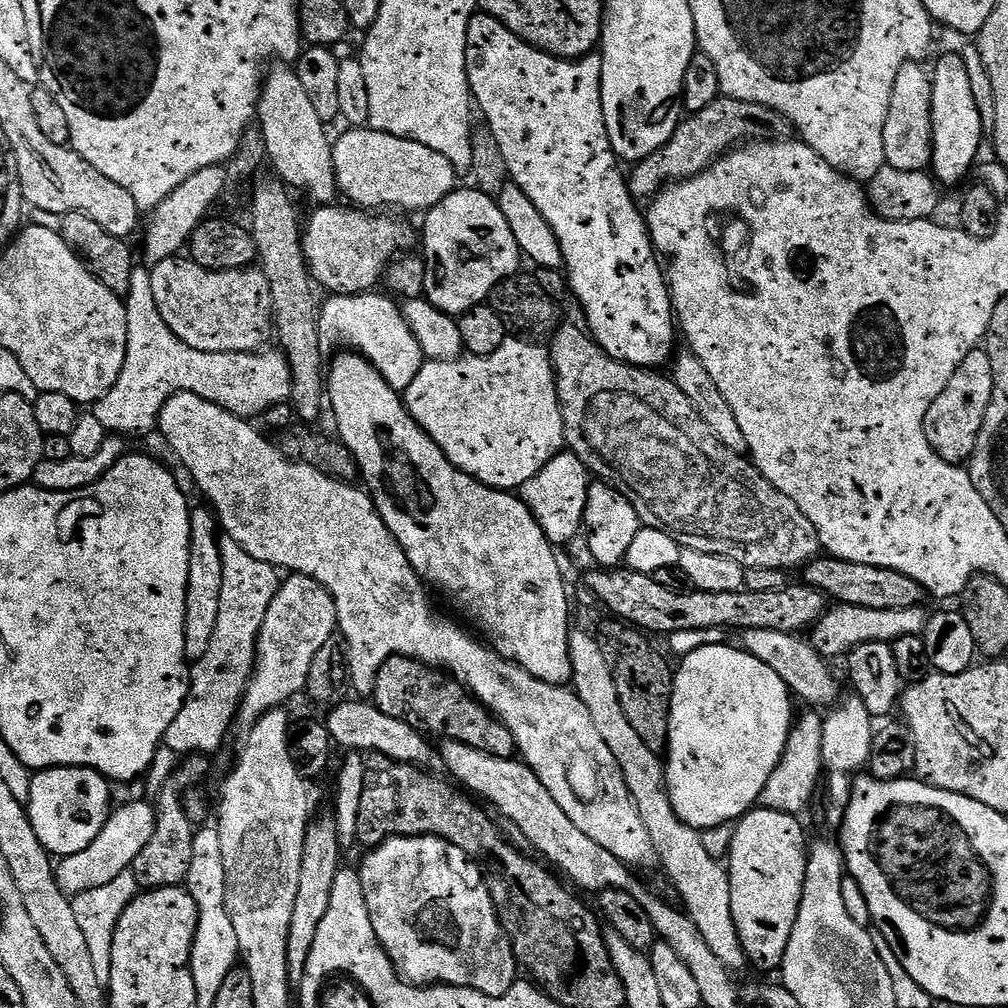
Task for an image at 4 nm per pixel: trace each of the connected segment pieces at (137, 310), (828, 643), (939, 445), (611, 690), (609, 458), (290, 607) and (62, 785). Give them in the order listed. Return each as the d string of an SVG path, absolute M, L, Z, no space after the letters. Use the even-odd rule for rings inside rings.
M133 267L130 278L130 290L124 305L128 319L128 345L126 346L126 362L122 366L122 374L118 374L118 382L94 406L98 422L102 422L109 434L121 437L140 436L157 427L160 423L160 411L168 399L179 392L193 392L204 400L225 408L230 414L241 418L260 418L270 406L287 404L292 398L292 375L288 359L279 350L257 350L254 352L203 352L194 350L162 322L162 314L158 314L158 302L154 302L154 286L152 273L147 267Z
M836 604L829 607L816 621L810 632L810 643L825 658L833 658L832 656L844 658L852 649L862 646L866 642L891 644L898 638L921 635L930 617L930 612L926 609L927 607L921 606L906 610L870 610L862 606Z
M977 348L962 360L954 377L947 383L946 390L931 404L924 419L926 440L940 458L958 465L963 465L971 459L992 396L993 366L988 352Z
M572 630L568 634L568 649L572 667L571 687L586 710L590 710L590 718L593 719L598 734L602 734L606 746L610 746L610 754L614 754L617 759L622 778L626 778L626 786L634 798L634 806L638 806L638 814L650 834L650 842L654 842L659 867L664 867L665 874L672 879L672 884L680 895L679 903L683 911L698 926L698 934L706 938L706 946L714 950L718 962L725 964L729 972L739 974L746 968L748 959L742 950L742 942L734 926L734 914L730 910L727 867L719 859L710 856L702 844L700 832L678 818L670 802L665 761L657 753L651 752L646 743L642 742L641 735L630 726L599 639L588 632Z
M561 323L550 341L552 368L556 371L556 393L562 408L564 443L588 467L588 471L593 477L599 478L605 484L611 484L613 488L619 488L627 495L628 501L636 507L636 513L643 527L657 528L670 534L670 538L677 540L681 548L702 550L706 554L722 554L722 558L734 558L734 562L741 564L744 569L766 566L781 570L789 570L788 568L800 570L809 560L814 560L821 555L820 535L818 530L814 530L814 522L810 522L810 518L806 518L806 514L802 514L802 510L798 510L798 506L794 506L794 502L790 502L790 498L786 498L786 494L782 494L782 490L778 490L778 486L771 484L756 469L756 465L747 455L730 450L730 446L726 446L716 437L714 430L710 430L710 426L706 426L706 422L702 422L702 414L698 414L698 410L694 410L694 402L690 402L690 398L686 398L686 394L682 394L682 390L678 390L678 386L671 378L667 375L659 376L661 374L659 371L650 368L623 364L610 358L610 354L606 354L606 350L597 346L595 340L581 325L580 328L576 324Z
M292 574L281 583L276 591L274 602L270 602L270 610L266 610L266 622L262 622L260 633L256 639L256 664L252 668L252 677L248 679L248 687L244 689L244 701L240 704L239 723L251 726L275 708L287 705L291 696L296 696L308 687L310 666L314 666L314 654L322 650L337 635L336 607L332 596L312 576Z
M46 768L33 775L26 805L28 817L38 842L49 854L56 858L78 854L98 838L114 808L108 787L106 777L93 768Z

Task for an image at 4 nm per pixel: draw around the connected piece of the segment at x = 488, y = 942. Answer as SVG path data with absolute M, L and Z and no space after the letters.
M391 836L389 840L383 840L381 844L375 845L369 852L372 853L361 864L358 864L362 894L366 898L366 906L370 910L370 922L374 926L374 934L392 960L392 965L405 980L421 986L449 984L455 988L473 988L487 996L501 996L512 989L518 979L518 965L512 949L512 940L508 937L507 932L501 929L496 907L490 898L490 890L474 860L471 860L457 844L452 844L449 840L443 840L437 836Z

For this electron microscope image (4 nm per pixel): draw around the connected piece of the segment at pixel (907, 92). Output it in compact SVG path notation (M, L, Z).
M923 63L904 64L894 80L894 90L890 94L890 110L886 114L886 126L882 130L882 146L884 147L884 163L894 170L910 170L911 172L925 171L932 163L932 77L929 69L924 69Z

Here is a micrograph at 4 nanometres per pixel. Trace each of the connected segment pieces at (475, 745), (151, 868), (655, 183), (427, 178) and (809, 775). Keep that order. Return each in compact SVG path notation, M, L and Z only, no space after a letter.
M391 656L386 662L382 662L382 666L376 672L376 685L372 691L371 699L374 701L376 707L382 710L382 714L390 714L390 718L398 718L399 720L404 720L412 728L417 730L423 729L423 731L428 734L433 734L432 732L445 732L443 735L447 737L447 739L457 740L460 744L465 744L474 750L490 754L494 758L502 758L503 760L513 759L513 757L517 755L516 739L514 738L514 734L510 731L510 729L508 729L508 727L506 727L506 725L504 725L501 720L497 720L496 717L493 716L492 713L489 712L488 709L485 708L484 705L481 704L480 701L477 700L476 697L473 696L472 693L464 687L463 684L452 678L447 678L448 680L444 680L443 675L445 676L445 673L441 671L439 667L423 664L420 660L412 660L408 656Z
M188 754L183 757L180 769L165 782L165 792L161 794L160 801L155 801L156 825L154 834L150 834L150 842L146 842L142 854L134 858L130 871L139 882L141 889L174 888L183 885L188 878L190 862L194 858L194 838L197 829L186 818L184 801L181 794L190 788L195 788L208 772L209 757L204 754Z
M725 95L710 102L706 110L685 115L674 130L670 142L654 154L635 165L627 177L628 189L637 201L644 202L655 197L661 188L681 180L689 180L699 172L705 172L721 156L753 142L780 142L793 135L794 129L788 119L758 102L742 102Z
M352 126L347 130L335 137L332 146L336 186L339 195L348 199L345 201L364 210L427 210L442 202L446 194L456 191L458 173L436 150L367 126Z
M804 710L795 717L792 729L786 742L786 750L782 750L782 758L778 758L778 766L774 766L774 774L770 774L766 786L762 786L758 804L761 808L778 810L782 814L800 816L812 804L816 796L816 787L821 787L824 759L822 758L822 730L824 716L816 710Z

